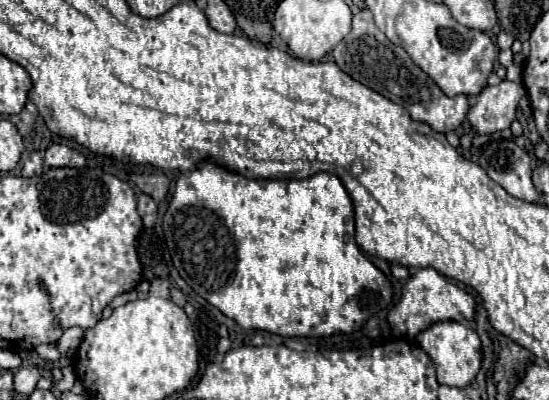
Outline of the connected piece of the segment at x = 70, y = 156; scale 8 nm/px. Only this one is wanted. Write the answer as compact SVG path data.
M53 143L47 147L45 165L47 167L83 167L85 157L77 149L71 149L61 143Z

